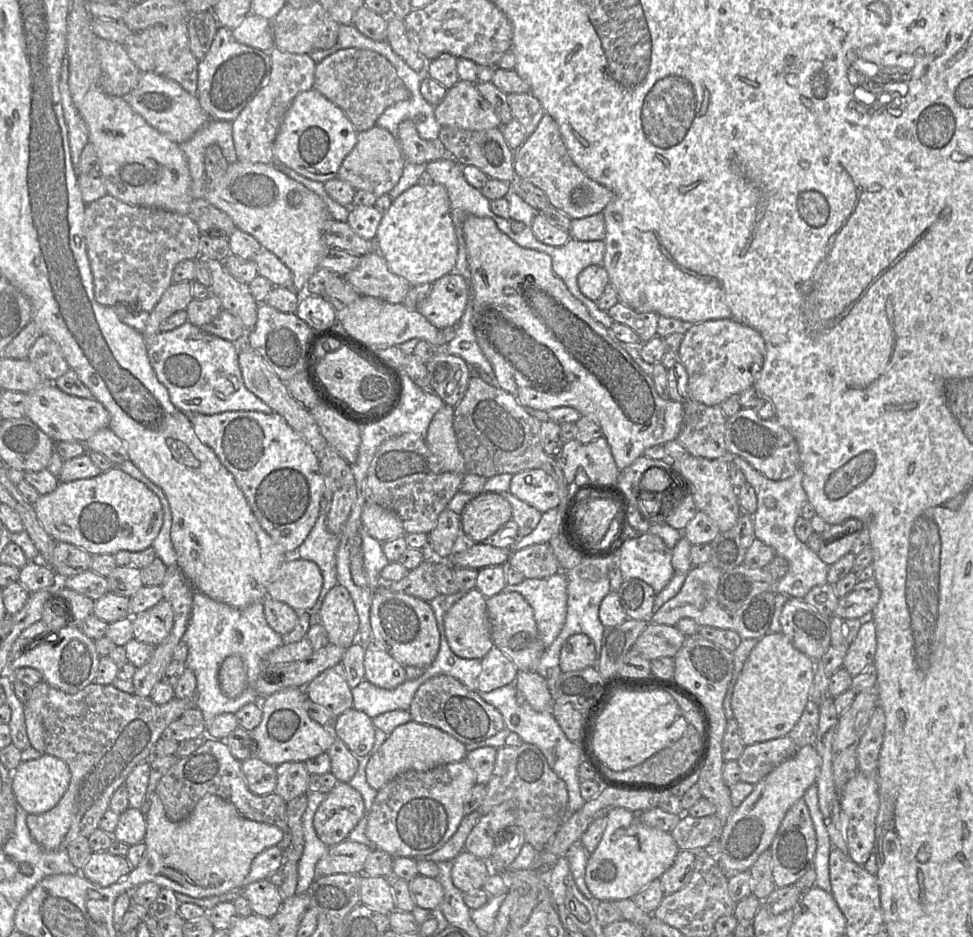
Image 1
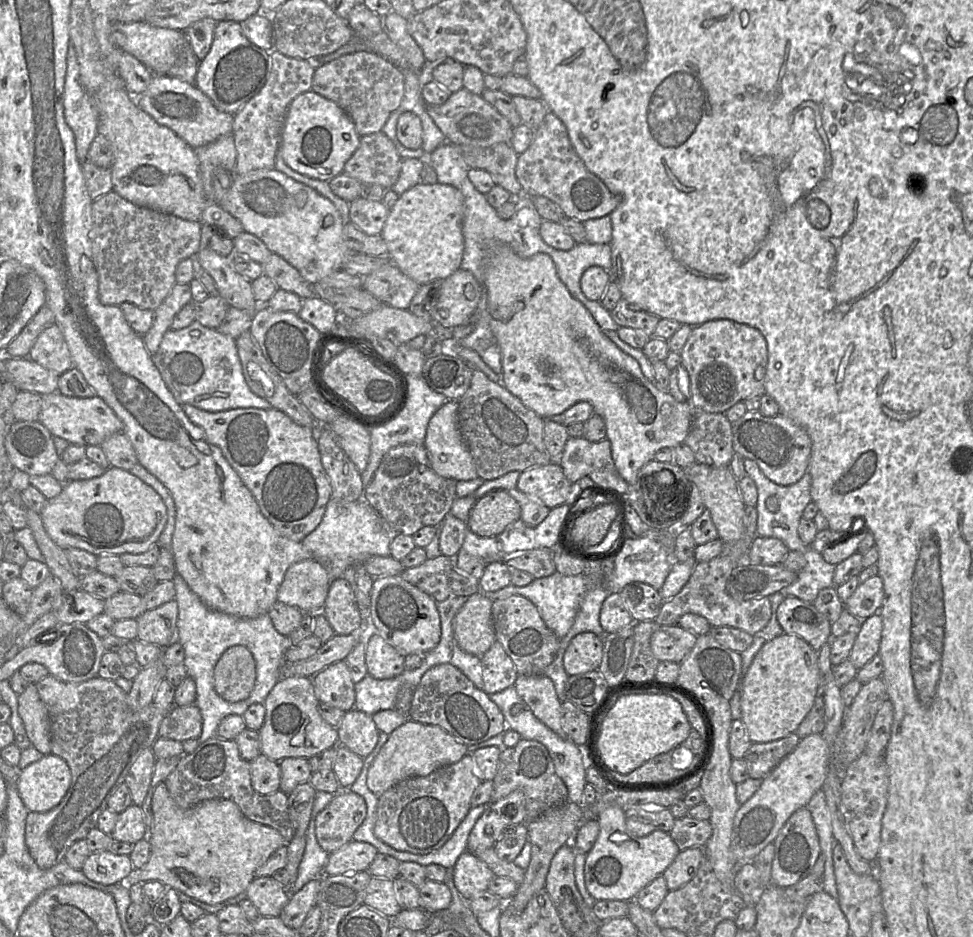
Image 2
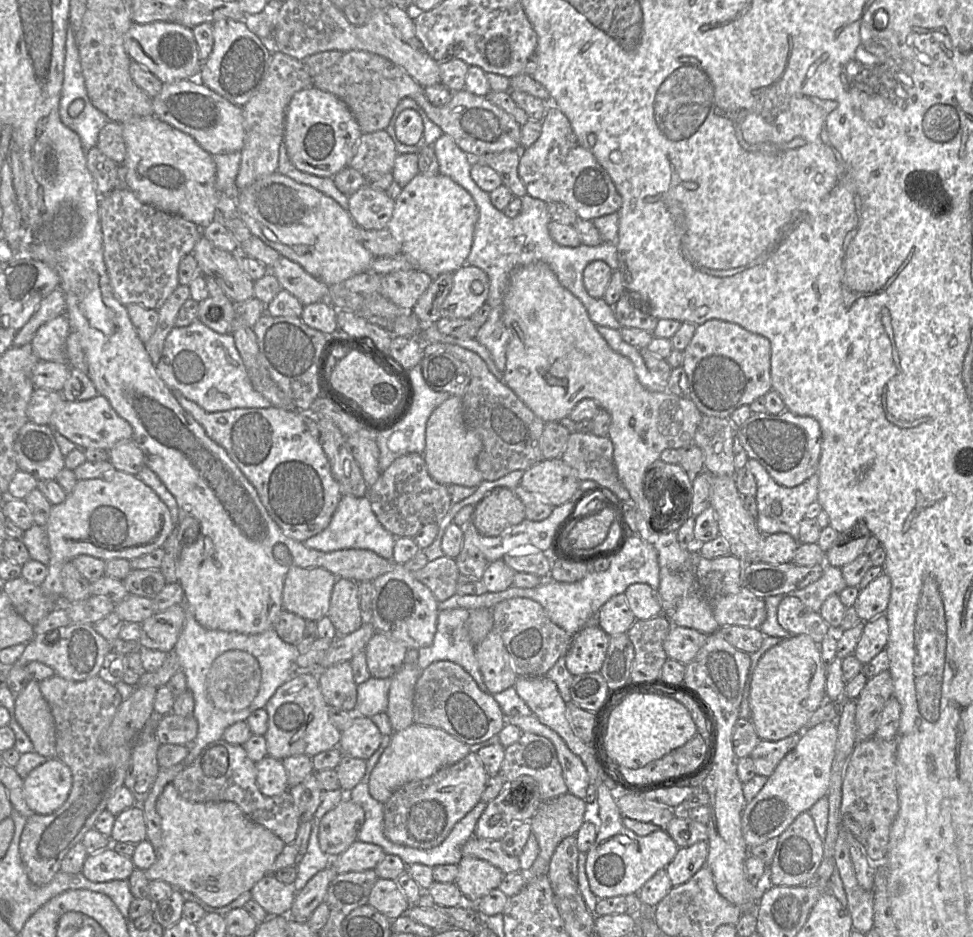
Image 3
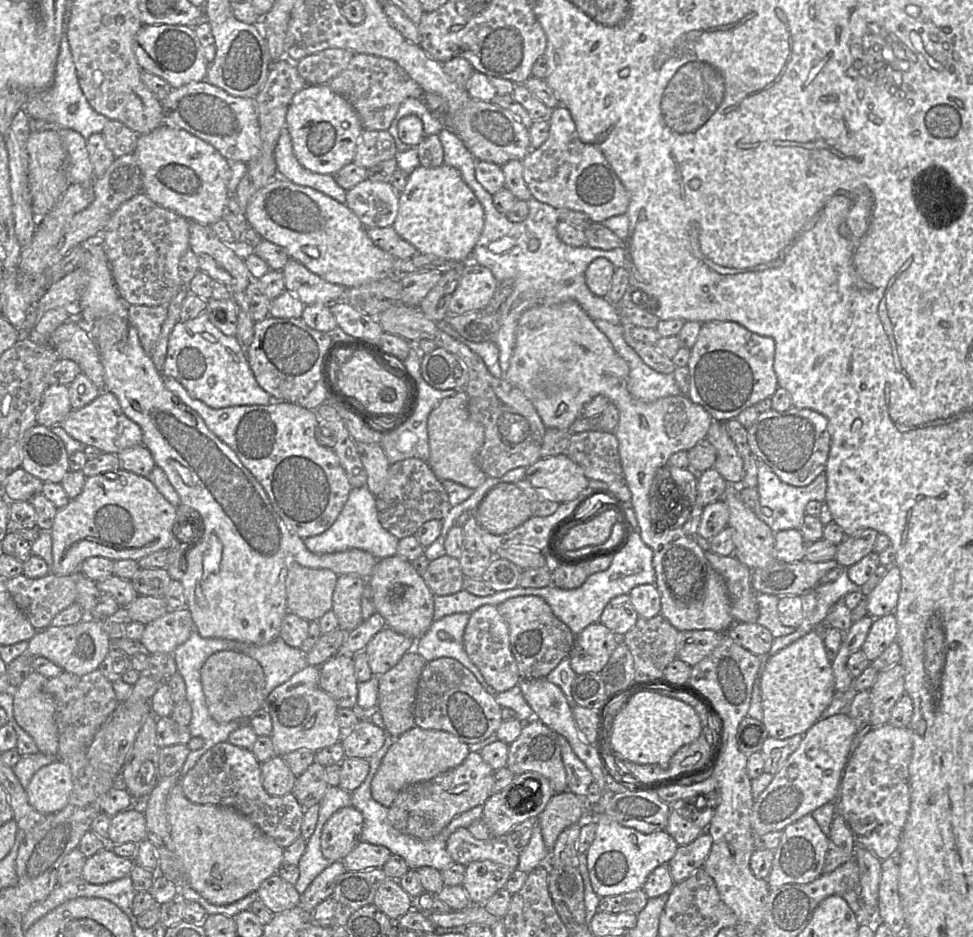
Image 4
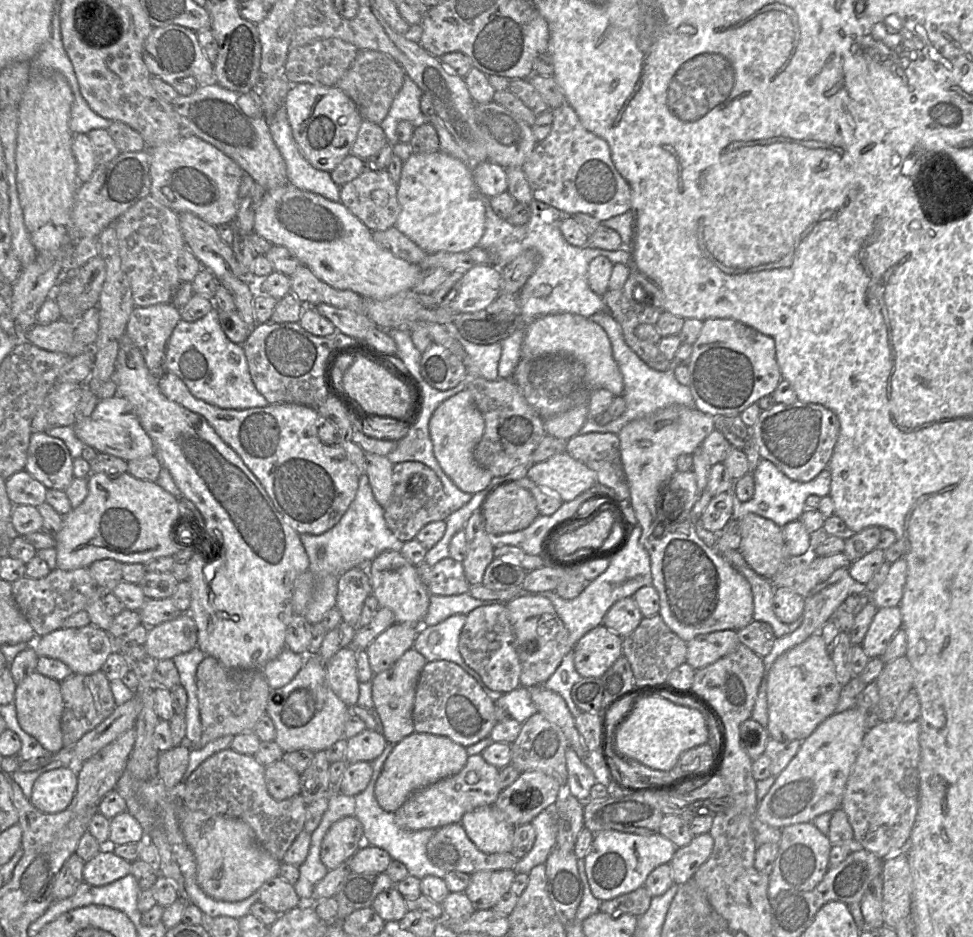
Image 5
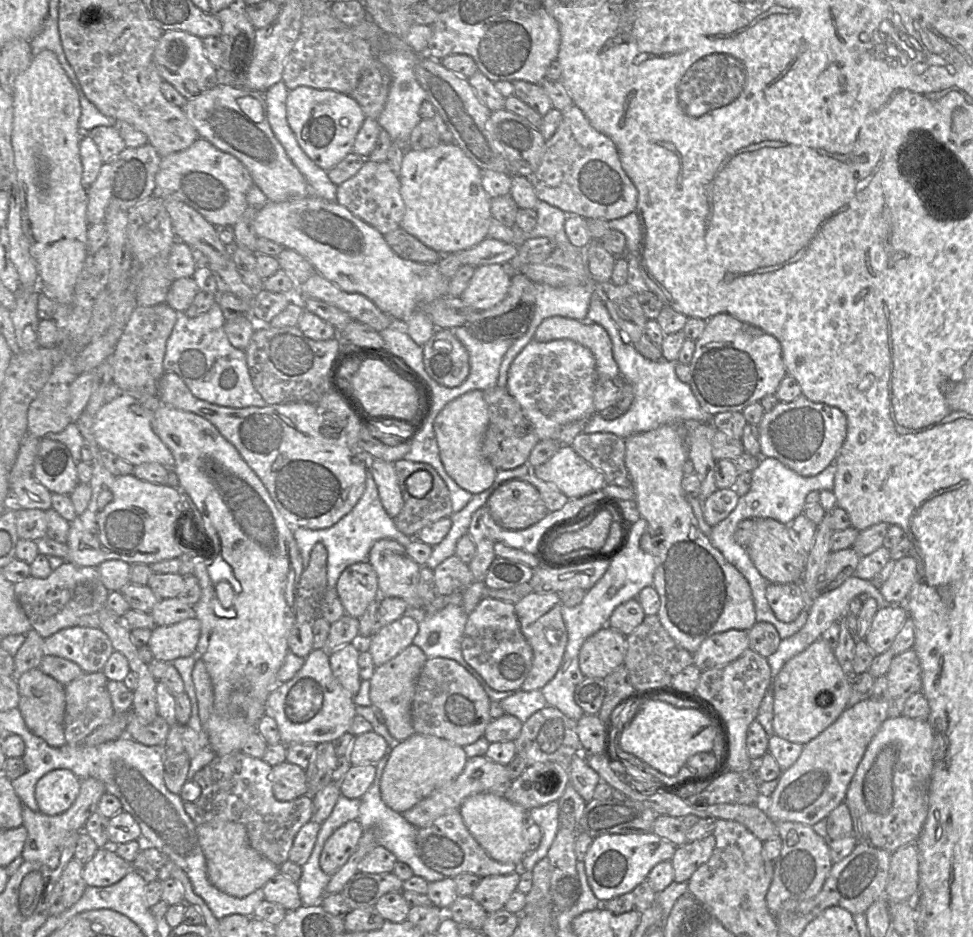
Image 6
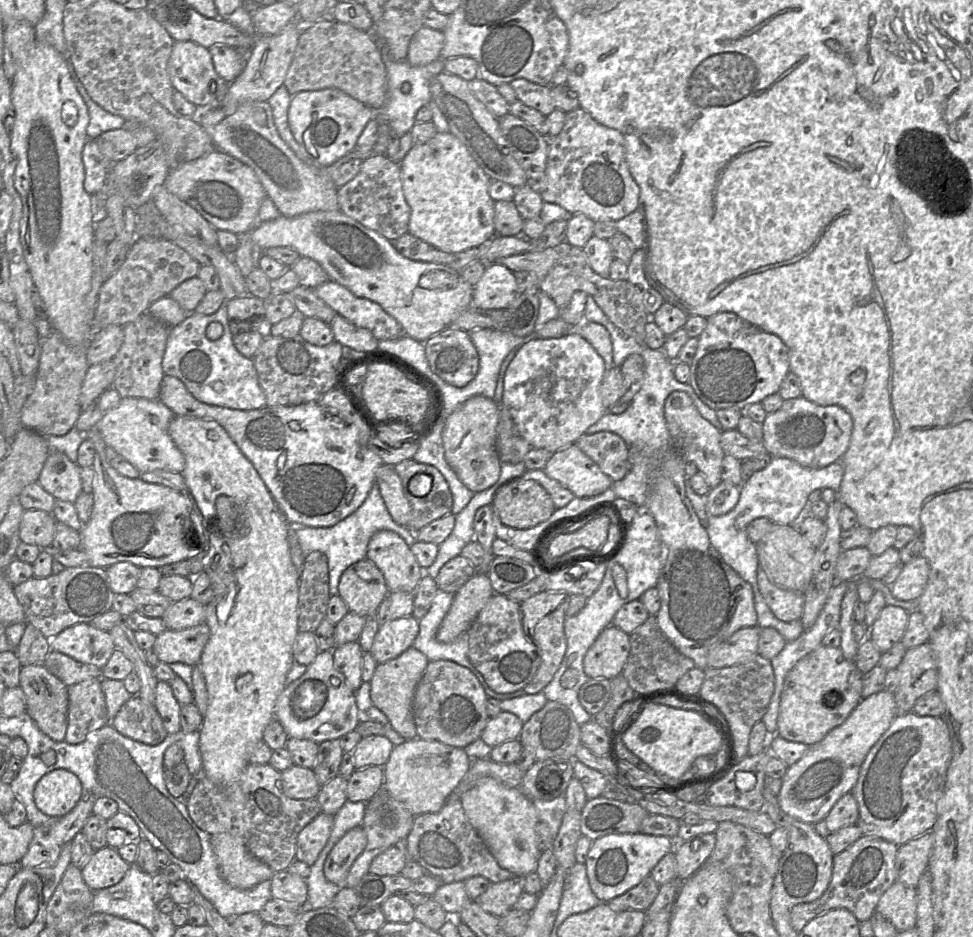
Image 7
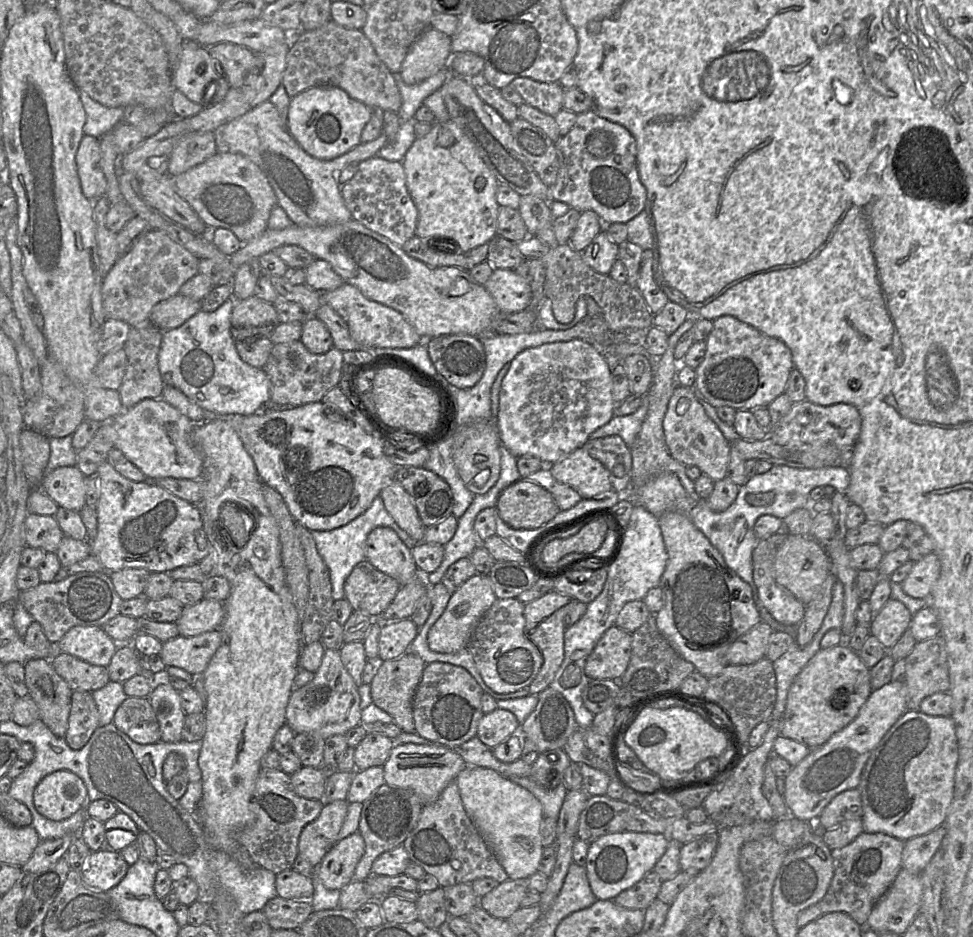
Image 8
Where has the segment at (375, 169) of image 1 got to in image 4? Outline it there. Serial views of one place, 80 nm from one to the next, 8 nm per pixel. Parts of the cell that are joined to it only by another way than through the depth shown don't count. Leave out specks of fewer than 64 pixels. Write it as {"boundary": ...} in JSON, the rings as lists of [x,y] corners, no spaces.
{"boundary":[[[363,130],[352,162],[368,169],[395,157],[397,151],[394,139],[387,130]]]}

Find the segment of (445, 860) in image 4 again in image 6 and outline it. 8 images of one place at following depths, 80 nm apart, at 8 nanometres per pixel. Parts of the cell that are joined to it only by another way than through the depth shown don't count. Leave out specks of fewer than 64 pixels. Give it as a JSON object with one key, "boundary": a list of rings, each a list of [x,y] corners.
{"boundary":[[[389,747],[387,753],[376,764],[376,776],[366,791],[361,797],[359,815],[357,821],[360,823],[363,831],[372,831],[378,846],[382,846],[395,855],[398,862],[406,863],[413,871],[414,876],[420,876],[427,882],[441,881],[447,878],[445,875],[434,871],[427,867],[417,854],[416,836],[419,828],[414,827],[405,820],[403,815],[390,809],[382,800],[380,793],[380,783],[382,774],[389,760],[392,748]]]}

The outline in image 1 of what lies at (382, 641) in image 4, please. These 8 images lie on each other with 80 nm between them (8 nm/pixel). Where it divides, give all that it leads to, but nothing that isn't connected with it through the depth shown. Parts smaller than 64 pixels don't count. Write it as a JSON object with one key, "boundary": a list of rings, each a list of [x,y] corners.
{"boundary":[[[373,639],[365,644],[364,668],[365,679],[380,688],[394,689],[407,680],[405,667]]]}

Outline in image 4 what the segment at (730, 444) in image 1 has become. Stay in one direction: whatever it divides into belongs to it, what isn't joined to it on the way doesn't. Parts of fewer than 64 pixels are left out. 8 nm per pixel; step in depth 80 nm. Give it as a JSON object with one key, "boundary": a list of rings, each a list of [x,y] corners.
{"boundary":[[[795,406],[785,411],[770,408],[759,413],[747,431],[751,453],[766,463],[784,483],[796,487],[807,486],[825,471],[831,433],[829,420],[823,414]]]}

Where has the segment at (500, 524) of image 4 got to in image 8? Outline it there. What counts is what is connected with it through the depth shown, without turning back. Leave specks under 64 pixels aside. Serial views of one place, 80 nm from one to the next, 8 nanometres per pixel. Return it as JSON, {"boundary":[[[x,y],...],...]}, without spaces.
{"boundary":[[[523,479],[503,486],[495,499],[497,514],[514,530],[539,528],[560,509],[550,492],[536,482]]]}

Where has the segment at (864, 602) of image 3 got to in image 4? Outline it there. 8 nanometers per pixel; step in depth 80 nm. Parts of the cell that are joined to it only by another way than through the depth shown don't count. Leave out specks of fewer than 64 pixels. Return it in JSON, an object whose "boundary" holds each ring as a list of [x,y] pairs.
{"boundary":[[[891,565],[878,585],[865,596],[868,615],[876,619],[892,613],[898,602],[900,588],[900,570],[896,565]]]}

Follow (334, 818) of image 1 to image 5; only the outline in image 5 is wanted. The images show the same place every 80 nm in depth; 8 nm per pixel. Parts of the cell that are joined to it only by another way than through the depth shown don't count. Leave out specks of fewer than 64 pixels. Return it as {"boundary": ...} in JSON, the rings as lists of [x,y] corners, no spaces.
{"boundary":[[[356,816],[336,821],[326,832],[320,849],[320,858],[328,870],[337,868],[350,859],[364,844],[364,830]]]}

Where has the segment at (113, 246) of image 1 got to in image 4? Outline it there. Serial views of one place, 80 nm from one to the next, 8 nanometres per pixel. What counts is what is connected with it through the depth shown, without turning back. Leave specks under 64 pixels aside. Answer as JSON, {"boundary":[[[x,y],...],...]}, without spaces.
{"boundary":[[[144,192],[115,211],[99,239],[117,292],[127,305],[167,305],[182,288],[178,263],[190,246],[189,220],[156,204]]]}

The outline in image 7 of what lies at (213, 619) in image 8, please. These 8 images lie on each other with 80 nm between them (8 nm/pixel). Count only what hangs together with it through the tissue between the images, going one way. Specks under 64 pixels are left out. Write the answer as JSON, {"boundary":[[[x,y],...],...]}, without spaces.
{"boundary":[[[187,598],[172,603],[161,619],[167,627],[166,630],[183,630],[204,623],[205,617],[206,605]]]}

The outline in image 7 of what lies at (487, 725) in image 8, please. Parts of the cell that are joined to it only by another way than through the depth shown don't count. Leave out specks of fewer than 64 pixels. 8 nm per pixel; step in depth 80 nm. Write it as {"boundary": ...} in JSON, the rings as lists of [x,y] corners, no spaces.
{"boundary":[[[502,711],[487,721],[480,739],[493,748],[504,742],[519,739],[523,725],[516,715]]]}

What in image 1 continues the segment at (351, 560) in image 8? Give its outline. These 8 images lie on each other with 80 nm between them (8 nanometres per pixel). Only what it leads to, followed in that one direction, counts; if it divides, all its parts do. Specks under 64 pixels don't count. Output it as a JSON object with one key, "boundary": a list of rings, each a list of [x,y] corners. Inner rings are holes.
{"boundary":[[[321,500],[319,516],[309,535],[296,551],[296,556],[315,562],[322,573],[323,585],[317,603],[310,610],[313,621],[318,620],[318,610],[329,590],[338,584],[336,571],[336,552],[341,534],[333,534],[326,527],[325,501]],[[361,525],[360,539],[363,550],[364,570],[367,574],[368,587],[377,589],[382,584],[381,570],[390,562],[382,549],[382,542],[370,536]]]}

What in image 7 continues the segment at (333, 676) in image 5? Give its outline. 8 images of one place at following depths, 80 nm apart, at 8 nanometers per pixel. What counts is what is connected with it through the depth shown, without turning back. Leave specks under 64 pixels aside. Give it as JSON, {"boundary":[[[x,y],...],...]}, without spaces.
{"boundary":[[[358,641],[348,642],[333,649],[334,666],[344,675],[348,688],[353,692],[360,687],[363,650]]]}

